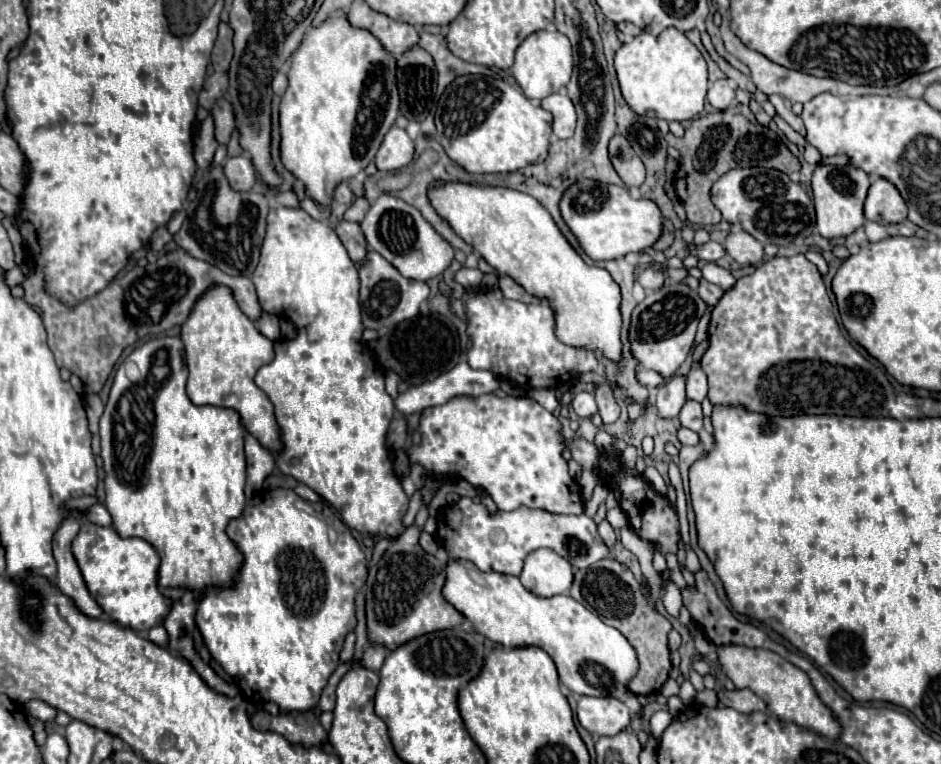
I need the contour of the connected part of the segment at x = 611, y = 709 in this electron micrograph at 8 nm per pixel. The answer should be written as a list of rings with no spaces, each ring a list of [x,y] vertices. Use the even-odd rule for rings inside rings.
[[[580,697],[576,717],[592,735],[616,735],[630,725],[632,711],[616,697]]]

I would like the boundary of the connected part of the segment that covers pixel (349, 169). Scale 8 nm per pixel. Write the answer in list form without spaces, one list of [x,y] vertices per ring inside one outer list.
[[[328,15],[322,25],[310,27],[300,47],[290,57],[288,89],[280,103],[282,163],[306,185],[306,193],[324,205],[332,203],[338,181],[358,175],[380,149],[384,135],[400,113],[400,97],[396,85],[396,57],[372,37],[368,29],[354,27],[346,15]]]

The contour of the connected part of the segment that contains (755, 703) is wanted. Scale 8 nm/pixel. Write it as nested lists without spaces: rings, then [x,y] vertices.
[[[736,689],[736,691],[722,691],[718,693],[718,699],[728,705],[734,707],[740,713],[754,713],[754,711],[766,711],[766,703],[752,693],[750,689]]]

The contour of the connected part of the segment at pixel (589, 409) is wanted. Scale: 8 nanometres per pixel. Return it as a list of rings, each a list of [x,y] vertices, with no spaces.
[[[576,393],[572,397],[572,405],[574,405],[574,411],[578,417],[592,417],[598,413],[598,405],[596,405],[596,399],[592,393]]]

